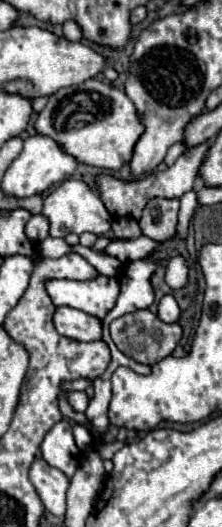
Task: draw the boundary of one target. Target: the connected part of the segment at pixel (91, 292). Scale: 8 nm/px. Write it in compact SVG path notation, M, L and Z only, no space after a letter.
M97 276L87 282L47 282L47 292L55 306L71 306L103 318L117 300L119 278Z

